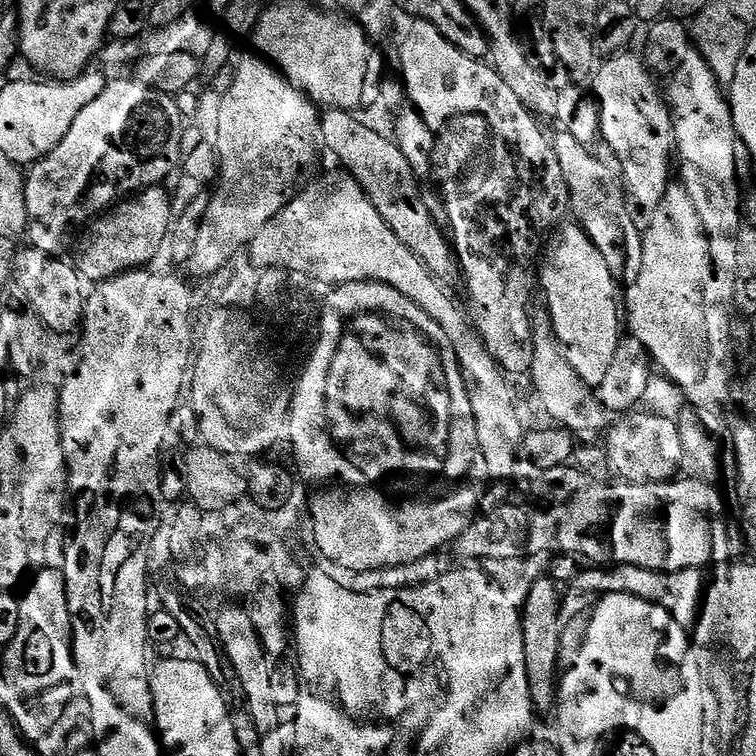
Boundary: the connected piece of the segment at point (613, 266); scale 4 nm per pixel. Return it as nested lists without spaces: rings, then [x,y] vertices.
[[[561,133],[553,141],[553,156],[562,169],[563,180],[567,184],[569,207],[575,221],[584,229],[591,241],[598,248],[606,266],[610,269],[612,279],[618,284],[631,284],[642,274],[643,235],[633,222],[628,198],[622,183],[611,165],[604,164],[594,156],[592,150],[572,135]]]

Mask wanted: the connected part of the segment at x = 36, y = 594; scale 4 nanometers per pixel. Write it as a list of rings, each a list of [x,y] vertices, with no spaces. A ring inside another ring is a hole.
[[[45,566],[31,577],[28,593],[20,600],[21,622],[13,640],[3,649],[4,688],[8,691],[7,715],[29,742],[44,740],[60,724],[72,700],[77,679],[72,657],[72,615],[66,582],[59,567]]]

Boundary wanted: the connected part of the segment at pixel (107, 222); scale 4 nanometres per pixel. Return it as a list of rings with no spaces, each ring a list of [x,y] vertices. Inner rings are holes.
[[[164,186],[145,188],[143,192],[125,199],[88,225],[78,244],[78,249],[80,248],[78,271],[85,281],[103,282],[112,280],[116,276],[121,276],[124,272],[140,270],[151,265],[148,263],[159,254],[160,247],[163,244],[165,247],[170,236],[170,229],[174,223],[174,196],[169,189],[168,192],[166,189],[167,187]]]

